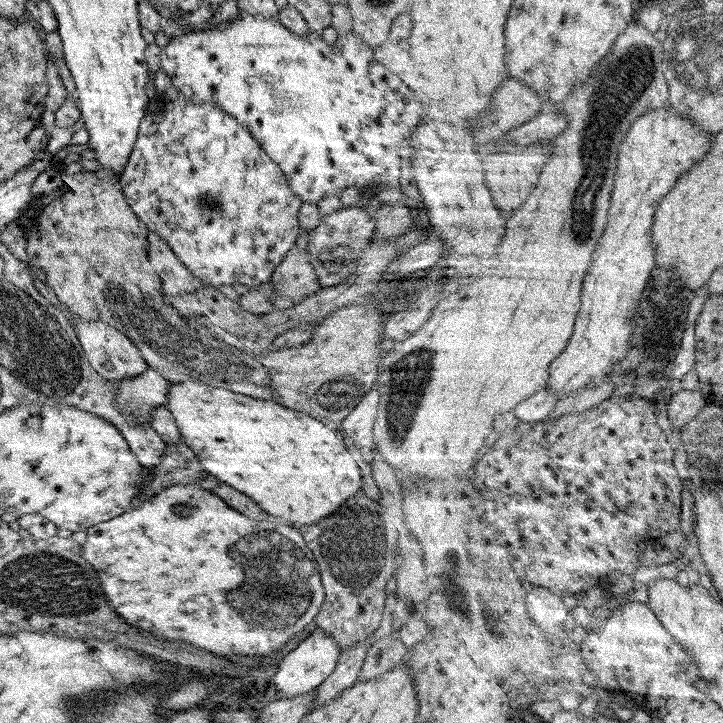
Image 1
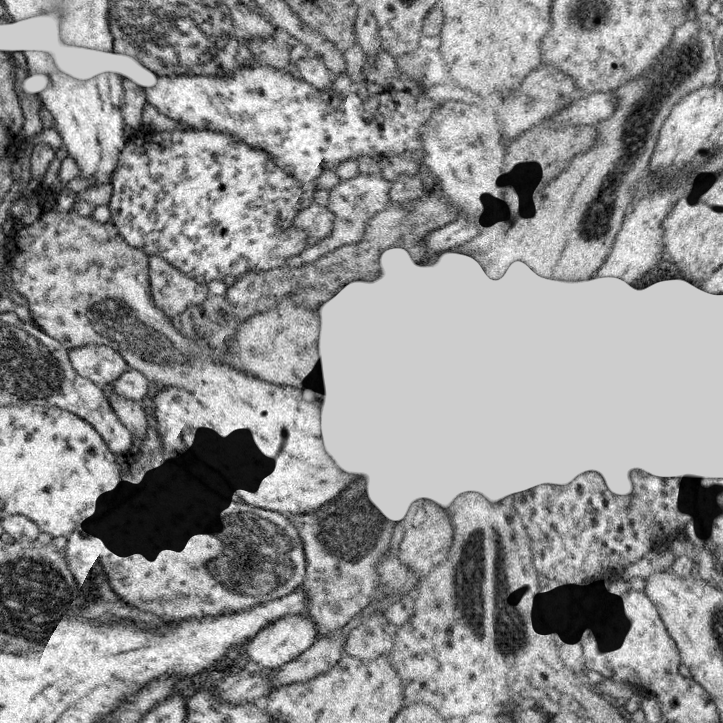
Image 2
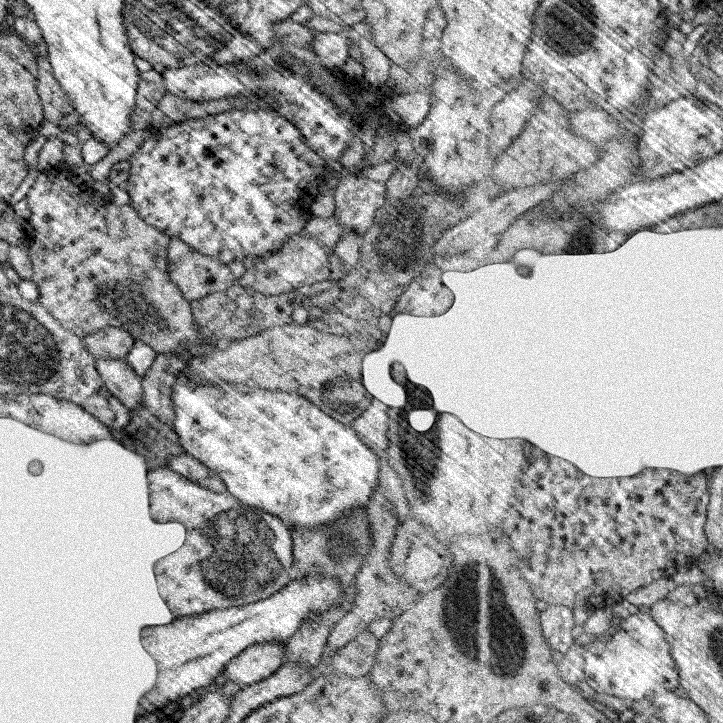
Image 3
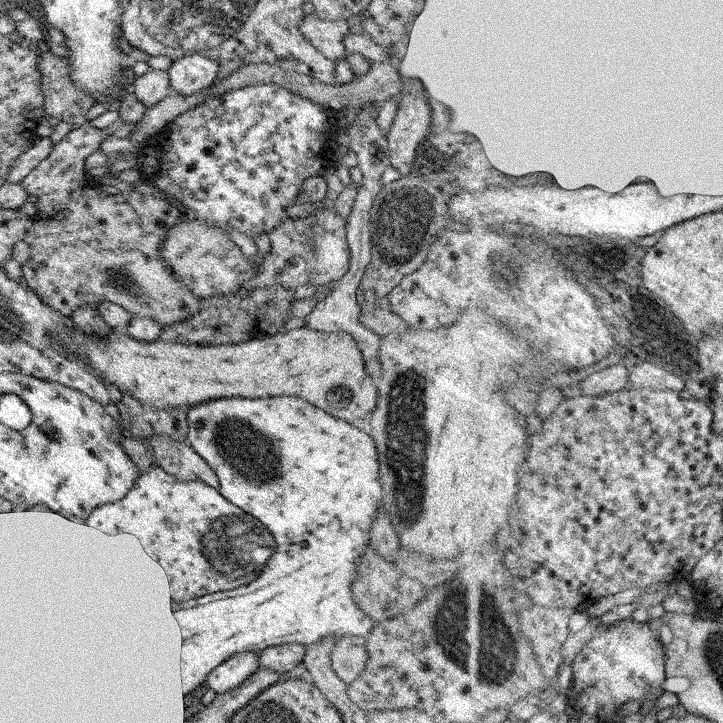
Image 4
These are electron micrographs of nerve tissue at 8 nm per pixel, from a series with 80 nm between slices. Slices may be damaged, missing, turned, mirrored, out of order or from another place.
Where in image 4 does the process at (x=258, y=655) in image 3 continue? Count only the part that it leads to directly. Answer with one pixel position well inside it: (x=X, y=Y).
(x=231, y=673)

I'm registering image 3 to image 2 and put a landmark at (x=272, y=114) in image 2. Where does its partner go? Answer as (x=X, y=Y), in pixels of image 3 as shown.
(x=285, y=92)

